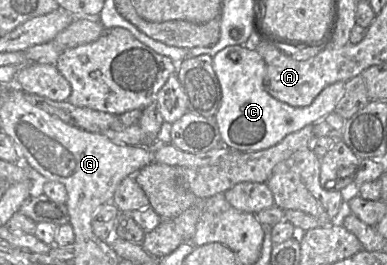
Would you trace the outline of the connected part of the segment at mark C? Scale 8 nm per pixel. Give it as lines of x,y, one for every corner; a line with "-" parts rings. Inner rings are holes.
244,45
225,47
212,57
212,66
222,92
221,104
214,118
223,144
241,152
267,149
279,143
288,134
313,125
333,113
345,93
345,82
338,81
326,86
308,106
294,107
284,103
265,89
267,66
262,56

